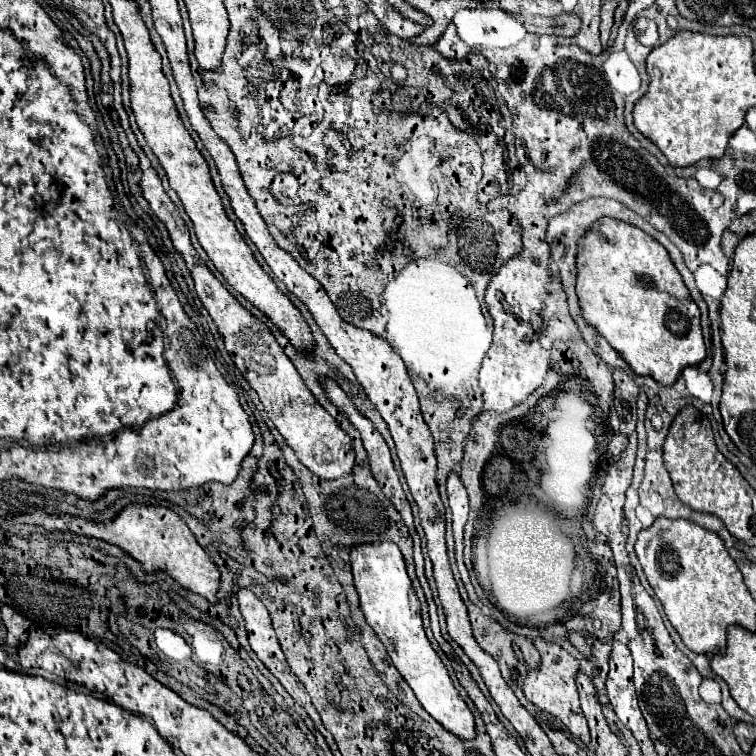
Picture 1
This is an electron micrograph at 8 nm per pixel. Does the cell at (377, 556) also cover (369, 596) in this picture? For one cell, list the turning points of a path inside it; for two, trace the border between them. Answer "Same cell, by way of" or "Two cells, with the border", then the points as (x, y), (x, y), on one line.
Same cell, by way of (382, 579)

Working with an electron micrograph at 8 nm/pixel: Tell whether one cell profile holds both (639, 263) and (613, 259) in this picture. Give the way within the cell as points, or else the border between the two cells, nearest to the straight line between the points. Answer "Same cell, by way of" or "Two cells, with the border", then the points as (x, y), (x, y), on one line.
Same cell, by way of (626, 262)

